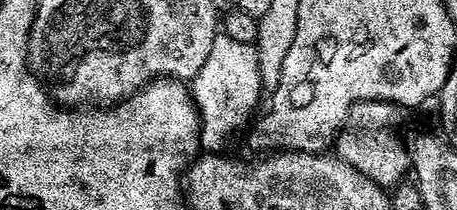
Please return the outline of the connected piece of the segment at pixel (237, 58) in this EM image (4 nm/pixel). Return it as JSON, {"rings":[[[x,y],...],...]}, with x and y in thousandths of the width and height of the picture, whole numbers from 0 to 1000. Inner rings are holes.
{"rings":[[[479,162],[462,200],[462,257],[444,295],[444,333],[418,386],[418,452],[435,571],[435,667],[449,681],[460,729],[486,719],[492,662],[525,590],[545,571],[562,471],[571,457],[571,300],[562,290],[562,238],[554,210],[514,200],[490,162]]]}

